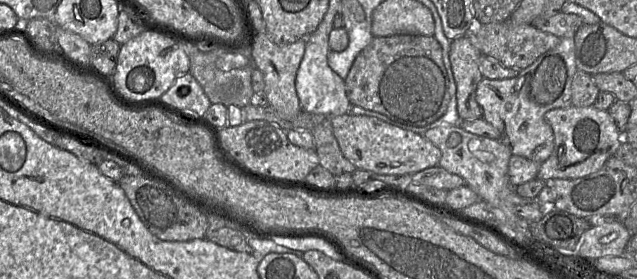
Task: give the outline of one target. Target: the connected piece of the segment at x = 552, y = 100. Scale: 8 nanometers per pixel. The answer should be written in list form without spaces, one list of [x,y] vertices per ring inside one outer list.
[[[562,38],[553,49],[541,55],[510,79],[485,79],[477,86],[475,98],[483,110],[483,119],[503,135],[513,155],[544,163],[554,148],[554,133],[544,115],[553,109],[571,107],[571,85],[578,71],[574,38]]]

